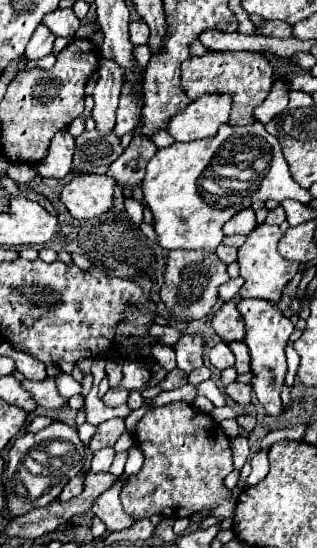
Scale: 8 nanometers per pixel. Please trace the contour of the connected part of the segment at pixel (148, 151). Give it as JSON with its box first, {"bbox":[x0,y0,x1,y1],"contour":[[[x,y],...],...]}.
{"bbox":[107,127,157,187],"contour":[[[139,127],[133,129],[133,141],[131,141],[131,145],[107,169],[107,175],[113,177],[123,187],[141,185],[143,175],[145,175],[145,165],[157,153],[157,147],[153,145],[153,141],[145,139],[139,131],[141,131]]]}

